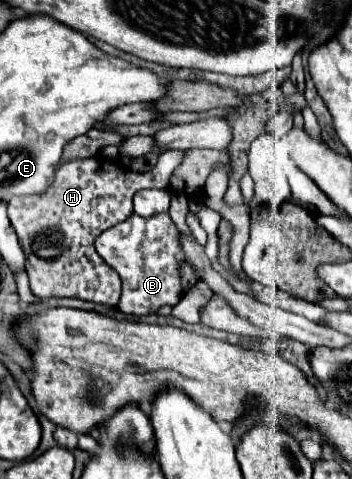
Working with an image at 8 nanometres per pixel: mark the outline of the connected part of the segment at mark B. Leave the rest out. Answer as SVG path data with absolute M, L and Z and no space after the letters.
M131 213L131 217L123 223L103 231L95 241L95 247L105 263L109 263L109 267L113 267L123 281L123 293L117 305L123 313L157 313L163 305L175 305L181 299L179 263L183 261L183 253L169 213L157 213L151 217Z

